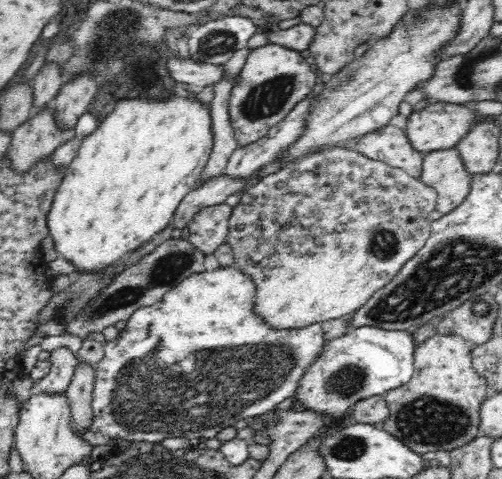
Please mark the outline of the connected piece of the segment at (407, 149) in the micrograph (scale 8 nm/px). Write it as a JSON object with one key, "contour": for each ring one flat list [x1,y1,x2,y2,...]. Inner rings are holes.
{"contour":[[387,125,358,140,356,150,369,159,381,161,394,168,403,169,419,178,425,154,417,151,407,137,407,131]]}

